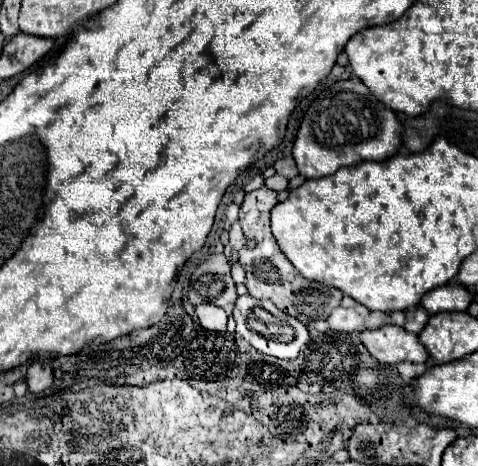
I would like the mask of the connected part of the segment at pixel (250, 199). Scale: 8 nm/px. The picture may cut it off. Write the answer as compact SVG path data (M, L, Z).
M262 186L254 192L248 192L240 206L240 224L246 236L246 244L238 254L240 254L240 264L246 270L244 284L248 288L248 294L260 300L274 302L276 308L280 308L282 312L288 312L290 316L296 316L306 326L320 318L326 320L328 312L340 306L342 292L300 276L300 272L290 264L290 260L284 258L284 254L280 252L270 232L270 210L276 202L278 202L276 192Z

